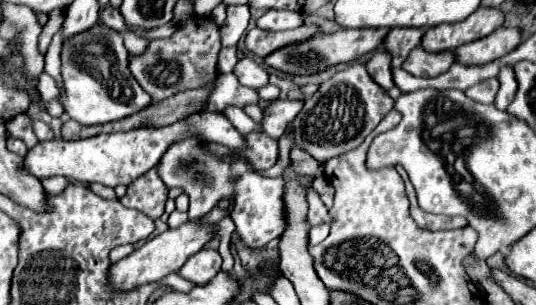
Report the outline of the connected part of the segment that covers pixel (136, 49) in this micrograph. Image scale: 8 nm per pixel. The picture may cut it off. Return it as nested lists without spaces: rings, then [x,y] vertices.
[[[130,31],[124,33],[124,45],[126,45],[128,53],[132,53],[132,55],[140,55],[140,51],[144,51],[144,47],[148,47],[148,43],[150,43],[148,39],[132,35]]]

